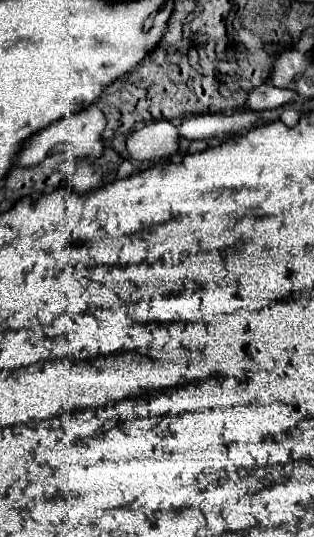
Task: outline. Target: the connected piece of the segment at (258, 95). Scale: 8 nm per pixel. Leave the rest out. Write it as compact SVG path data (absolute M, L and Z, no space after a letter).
M264 83L264 85L260 85L248 93L248 101L244 103L244 109L250 109L250 111L276 109L276 107L292 101L294 95L296 93L292 93L288 89L278 89L270 83Z

